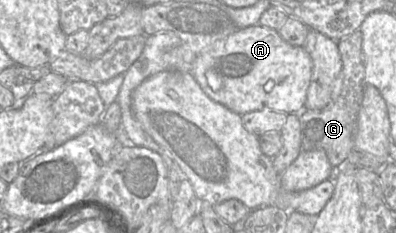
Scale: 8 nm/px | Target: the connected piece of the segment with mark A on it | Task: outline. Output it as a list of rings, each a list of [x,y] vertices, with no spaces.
[[[256,24],[237,29],[203,50],[194,61],[191,74],[212,100],[239,115],[252,111],[276,110],[299,116],[307,111],[304,106],[312,69],[312,60],[303,47],[292,46],[280,37],[277,30]]]

